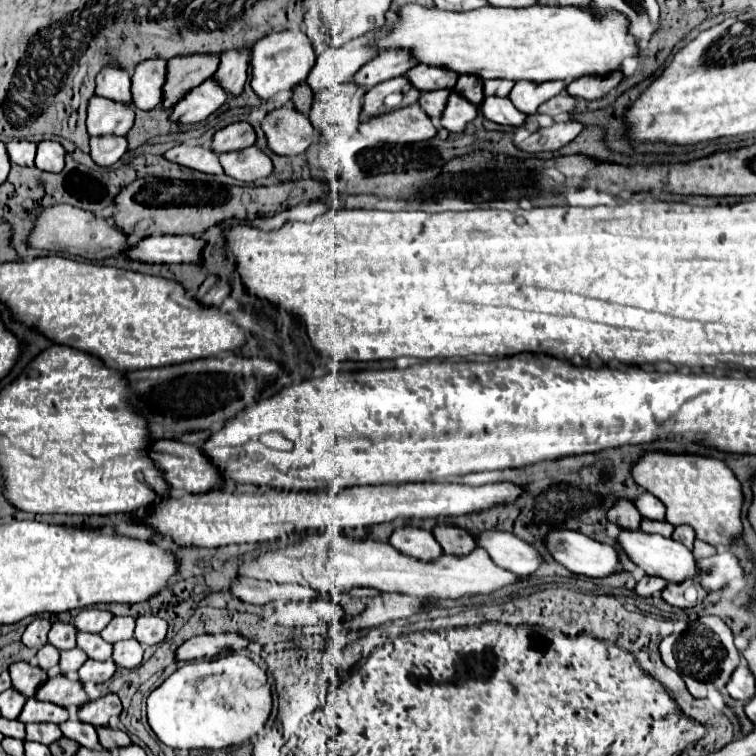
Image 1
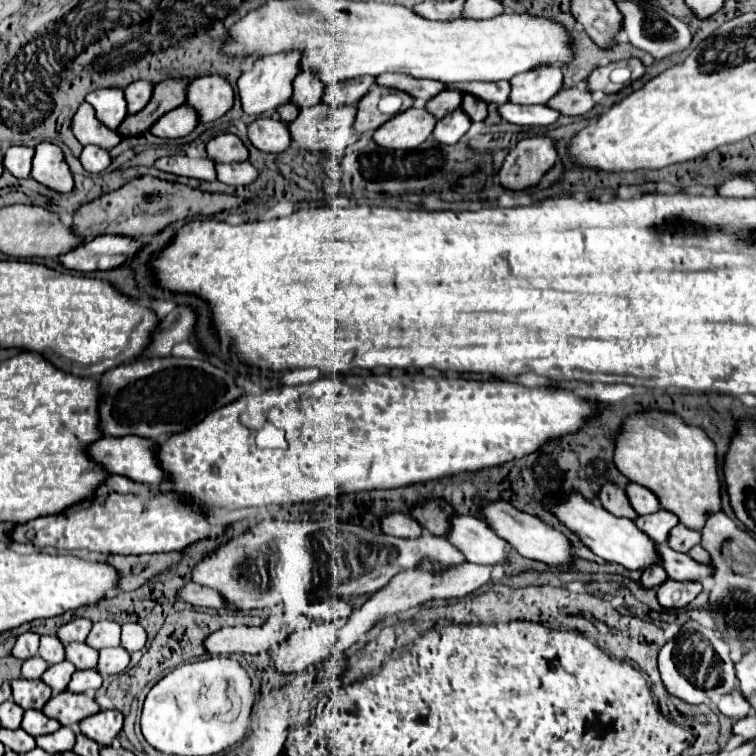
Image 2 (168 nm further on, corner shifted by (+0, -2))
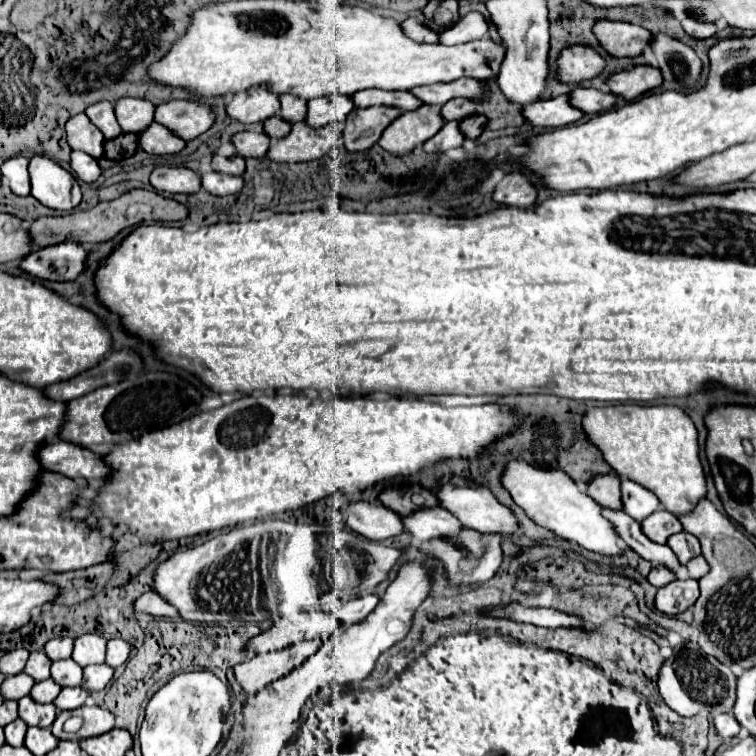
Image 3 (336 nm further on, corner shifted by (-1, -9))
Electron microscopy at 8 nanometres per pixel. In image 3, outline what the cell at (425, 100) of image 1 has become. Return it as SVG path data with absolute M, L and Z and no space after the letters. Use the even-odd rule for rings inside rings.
M452 98L442 106L442 118L460 122L460 120L476 114L476 110L478 110L478 102L476 100L472 100L472 98Z

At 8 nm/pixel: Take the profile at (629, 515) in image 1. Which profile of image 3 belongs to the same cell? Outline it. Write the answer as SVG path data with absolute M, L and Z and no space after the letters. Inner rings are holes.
M610 472L610 474L596 474L588 482L586 492L600 506L606 506L606 508L622 508L622 502L620 502L620 478L614 472Z

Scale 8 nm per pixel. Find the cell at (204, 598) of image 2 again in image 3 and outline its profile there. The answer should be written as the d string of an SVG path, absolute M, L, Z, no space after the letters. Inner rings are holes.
M142 592L136 602L134 602L134 612L144 612L144 614L152 614L152 616L164 616L164 618L178 618L178 612L174 612L170 608L170 604L166 604L164 600L158 600L158 596L154 596L152 592Z

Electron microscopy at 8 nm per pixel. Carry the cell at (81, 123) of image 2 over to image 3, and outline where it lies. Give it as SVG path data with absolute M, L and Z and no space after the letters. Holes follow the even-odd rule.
M76 114L66 122L66 140L72 150L82 150L96 160L104 156L104 136L86 114Z

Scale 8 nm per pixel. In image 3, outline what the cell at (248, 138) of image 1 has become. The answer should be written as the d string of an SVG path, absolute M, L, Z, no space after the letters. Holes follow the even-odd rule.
M214 156L214 158L212 158L212 170L222 172L222 174L242 176L242 174L244 174L244 158L240 158L240 156L234 156L234 158Z

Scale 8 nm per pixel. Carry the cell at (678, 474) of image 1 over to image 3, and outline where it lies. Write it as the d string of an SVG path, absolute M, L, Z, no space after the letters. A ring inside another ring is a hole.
M616 404L588 408L582 420L588 440L602 450L604 460L618 476L636 480L654 492L672 514L690 512L706 496L706 480L698 458L698 432L690 416L672 404L638 406Z

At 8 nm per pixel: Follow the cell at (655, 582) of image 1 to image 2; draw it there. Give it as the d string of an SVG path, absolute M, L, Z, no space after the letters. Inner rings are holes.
M649 567L649 569L645 569L643 571L643 575L641 575L641 587L643 589L657 589L661 583L665 583L667 581L667 573L665 573L665 569L663 567Z

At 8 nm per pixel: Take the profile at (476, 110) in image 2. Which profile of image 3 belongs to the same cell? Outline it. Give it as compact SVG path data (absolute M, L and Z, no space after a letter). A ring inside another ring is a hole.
M474 114L474 116L458 122L458 128L464 134L464 138L470 138L470 140L476 140L482 134L484 126L486 126L486 118L482 114Z

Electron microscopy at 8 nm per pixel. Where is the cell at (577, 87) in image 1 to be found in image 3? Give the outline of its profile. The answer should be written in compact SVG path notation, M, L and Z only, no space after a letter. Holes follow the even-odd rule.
M634 66L632 70L622 70L608 78L612 94L622 96L628 102L658 88L660 84L662 84L662 72L652 66Z

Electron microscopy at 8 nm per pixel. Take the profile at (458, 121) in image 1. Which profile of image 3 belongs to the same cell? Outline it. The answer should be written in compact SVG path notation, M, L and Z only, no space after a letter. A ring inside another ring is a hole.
M446 122L442 126L442 130L434 138L430 138L428 142L424 142L422 148L428 154L432 154L432 152L446 152L450 148L462 146L462 142L464 142L464 136L458 130L458 122Z

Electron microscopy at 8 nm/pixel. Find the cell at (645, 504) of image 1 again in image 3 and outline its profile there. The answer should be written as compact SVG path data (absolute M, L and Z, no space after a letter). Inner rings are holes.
M622 478L622 506L624 510L638 522L642 522L646 516L650 516L656 508L658 508L658 498L646 490L644 486L640 486L634 480Z

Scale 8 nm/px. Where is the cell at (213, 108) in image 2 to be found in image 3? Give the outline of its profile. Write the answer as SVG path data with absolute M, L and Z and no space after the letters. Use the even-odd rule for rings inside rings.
M172 100L156 106L154 120L166 126L184 142L194 140L202 132L206 132L214 124L214 112L206 104L188 102L188 100Z

